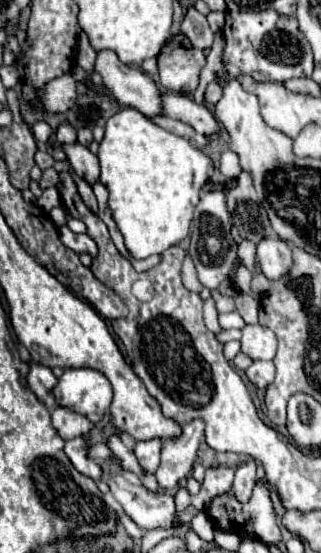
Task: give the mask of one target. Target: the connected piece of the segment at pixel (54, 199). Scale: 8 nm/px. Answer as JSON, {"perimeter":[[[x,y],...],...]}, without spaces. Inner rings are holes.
{"perimeter":[[[46,188],[44,194],[38,198],[38,206],[46,212],[50,212],[54,206],[62,206],[60,202],[60,194],[56,192],[56,188]]]}

